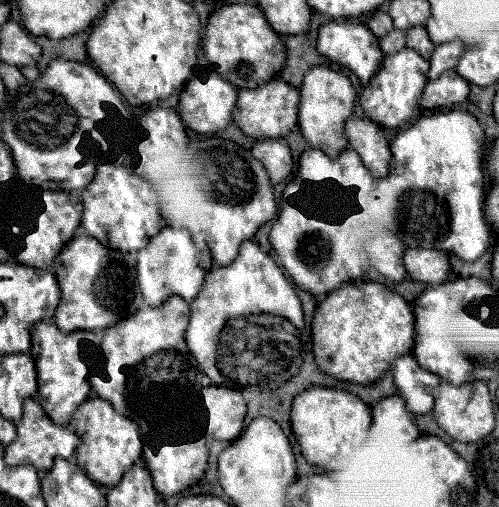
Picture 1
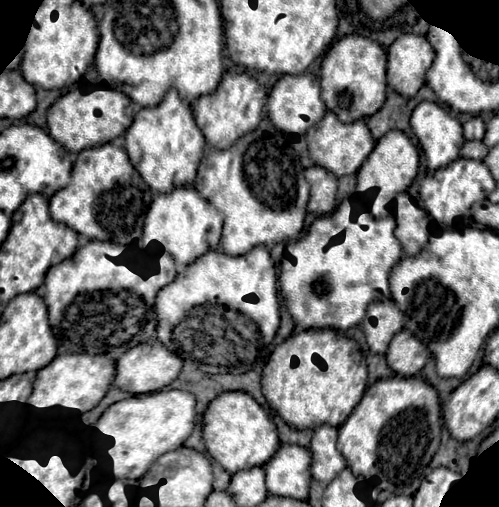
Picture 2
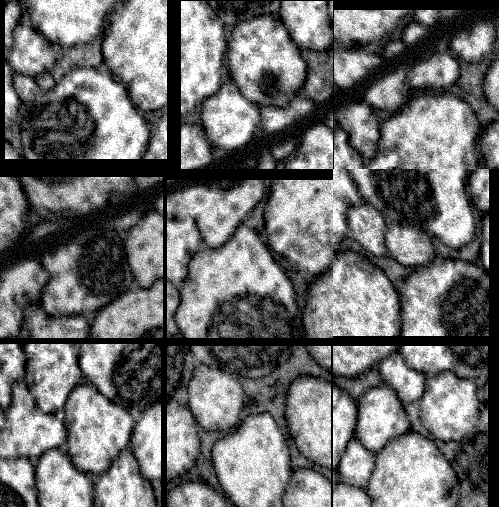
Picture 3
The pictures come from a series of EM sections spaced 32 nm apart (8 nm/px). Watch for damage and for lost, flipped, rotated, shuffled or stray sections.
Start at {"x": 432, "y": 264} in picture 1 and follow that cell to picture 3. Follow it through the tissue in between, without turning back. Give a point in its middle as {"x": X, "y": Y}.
{"x": 407, "y": 245}

